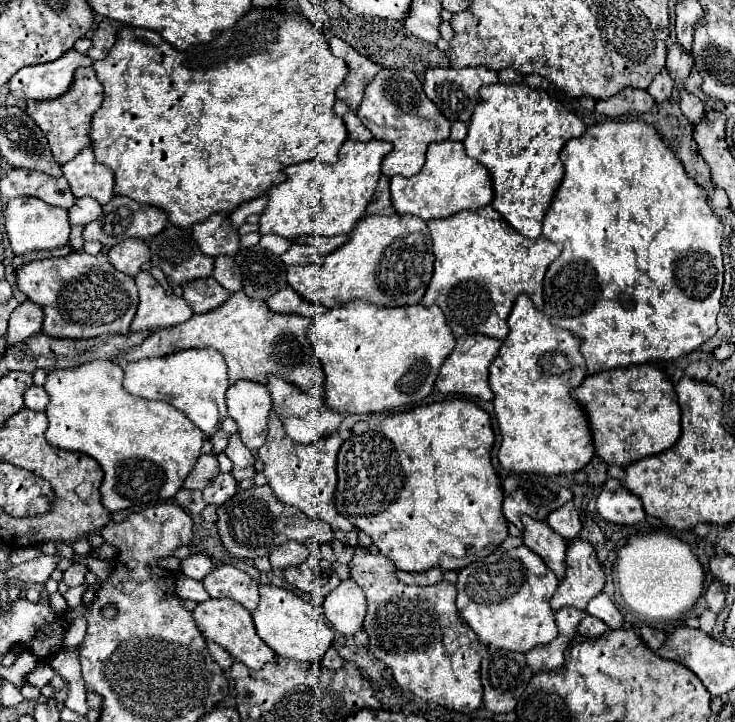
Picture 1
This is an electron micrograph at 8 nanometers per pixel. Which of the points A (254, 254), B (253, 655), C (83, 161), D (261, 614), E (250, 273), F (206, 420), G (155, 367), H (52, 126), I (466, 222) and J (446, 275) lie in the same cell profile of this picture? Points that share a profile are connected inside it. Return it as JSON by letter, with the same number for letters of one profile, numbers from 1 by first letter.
{"A":1,"B":2,"C":3,"D":4,"E":1,"F":5,"G":5,"H":6,"I":7,"J":7}

